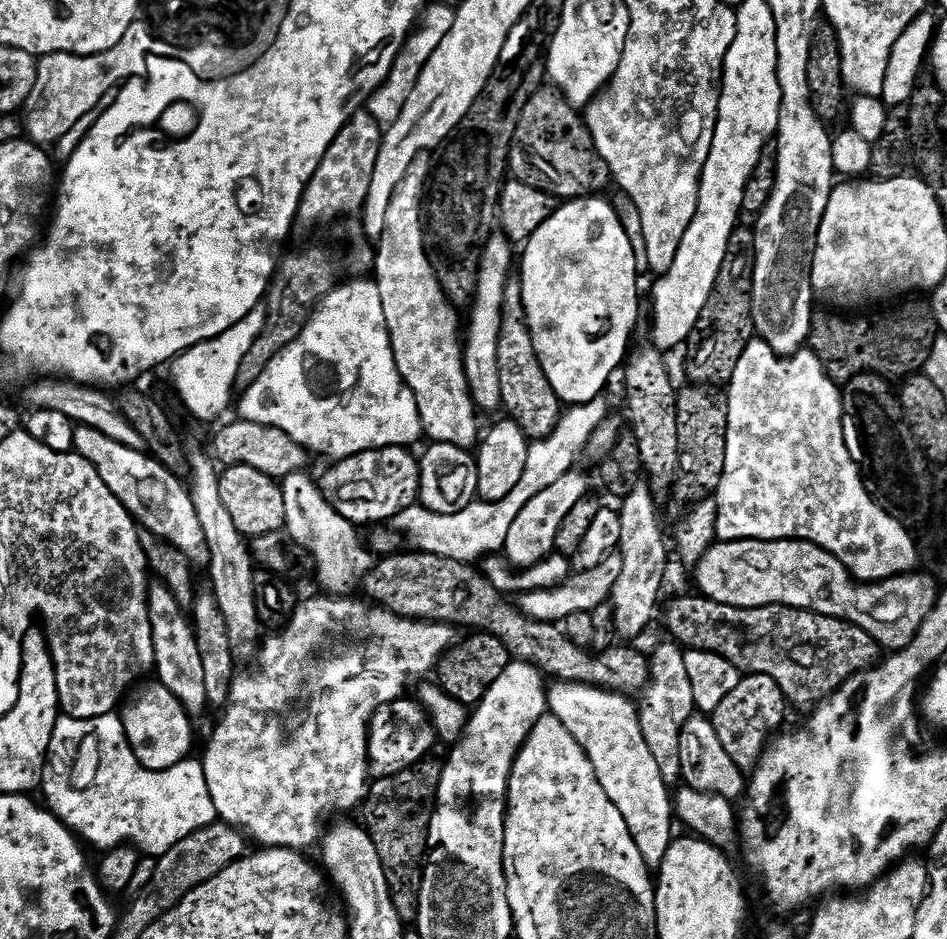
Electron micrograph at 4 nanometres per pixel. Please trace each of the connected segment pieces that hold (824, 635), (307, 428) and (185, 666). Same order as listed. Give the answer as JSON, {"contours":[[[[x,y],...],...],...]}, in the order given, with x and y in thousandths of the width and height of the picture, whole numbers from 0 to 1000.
{"contours":[[[[732,633],[732,635],[718,635],[715,639],[710,639],[705,643],[705,649],[700,649],[699,660],[701,656],[701,665],[705,668],[705,673],[713,685],[721,688],[723,691],[733,694],[753,694],[762,701],[767,701],[776,711],[780,711],[782,717],[793,718],[795,720],[812,720],[817,722],[817,726],[822,726],[822,731],[828,737],[828,744],[833,751],[845,754],[856,755],[859,752],[865,752],[870,749],[874,742],[881,740],[892,726],[900,720],[905,720],[907,716],[914,716],[922,710],[930,702],[931,691],[925,686],[923,679],[919,675],[914,675],[914,671],[910,671],[901,665],[894,665],[891,660],[886,660],[880,656],[869,656],[863,652],[853,652],[849,647],[831,647],[825,643],[814,643],[813,645],[805,645],[804,647],[776,647],[775,645],[767,645],[762,641],[754,641],[749,635]]],[[[396,297],[372,298],[370,302],[360,301],[352,307],[347,315],[335,323],[315,361],[288,381],[285,390],[277,394],[277,403],[272,403],[268,411],[257,414],[254,422],[258,423],[251,426],[254,448],[298,458],[326,482],[351,486],[352,491],[396,477],[435,475],[439,468],[448,464],[439,421],[418,389],[408,347],[408,330],[403,330],[403,313],[399,313]]],[[[165,620],[157,625],[156,653],[163,675],[164,723],[171,731],[175,731],[175,735],[180,735],[180,739],[184,739],[184,743],[188,743],[188,748],[192,748],[194,755],[201,760],[208,760],[207,758],[213,757],[214,754],[219,755],[221,749],[218,743],[218,721],[213,696],[209,696],[207,675],[195,649],[190,646],[176,622]]]]}

